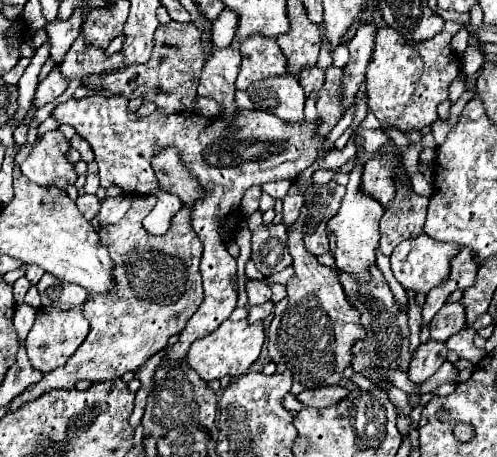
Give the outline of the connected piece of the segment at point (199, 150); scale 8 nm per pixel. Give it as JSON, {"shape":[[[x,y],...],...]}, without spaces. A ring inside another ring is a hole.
{"shape":[[[95,94],[95,96],[89,96],[89,98],[69,98],[67,102],[61,102],[53,108],[51,116],[59,122],[59,124],[71,124],[77,134],[81,138],[85,138],[93,152],[95,152],[95,162],[99,164],[99,178],[101,178],[101,186],[103,188],[109,188],[111,184],[117,184],[121,186],[121,190],[129,192],[129,194],[151,194],[157,198],[157,203],[152,211],[143,219],[143,227],[149,234],[165,234],[167,228],[169,228],[169,222],[171,218],[183,208],[183,202],[179,196],[175,194],[169,194],[169,192],[163,192],[163,188],[159,186],[157,178],[155,178],[155,170],[151,166],[151,160],[155,158],[157,150],[163,150],[167,146],[171,148],[177,148],[179,156],[183,158],[183,164],[187,166],[187,172],[189,174],[197,174],[197,180],[201,184],[201,190],[203,190],[203,196],[191,206],[191,224],[197,232],[197,236],[201,238],[203,242],[203,258],[201,258],[201,276],[203,276],[203,302],[199,306],[199,310],[189,318],[187,326],[183,328],[181,332],[181,338],[177,344],[173,346],[167,346],[163,352],[157,352],[153,358],[149,358],[141,368],[139,368],[139,380],[141,380],[141,388],[137,390],[135,394],[135,408],[133,408],[133,414],[129,418],[129,424],[131,428],[137,428],[141,424],[141,418],[143,418],[143,410],[145,410],[145,402],[147,402],[147,394],[149,394],[149,388],[153,386],[153,372],[155,368],[159,366],[159,362],[163,362],[165,356],[173,358],[173,360],[181,360],[187,356],[187,350],[189,346],[209,334],[211,330],[215,330],[223,320],[229,318],[229,314],[235,310],[237,306],[237,282],[235,282],[235,276],[237,276],[237,264],[235,264],[235,258],[227,252],[225,248],[225,242],[221,240],[221,234],[219,234],[219,224],[221,220],[239,206],[241,198],[243,198],[243,192],[255,184],[263,186],[267,182],[273,182],[273,180],[295,180],[305,168],[309,168],[313,164],[313,160],[319,156],[319,152],[323,150],[323,138],[321,140],[315,140],[315,124],[313,122],[299,122],[299,126],[295,124],[287,124],[287,122],[281,122],[279,124],[279,118],[275,118],[273,114],[267,114],[267,112],[259,112],[259,110],[239,110],[237,112],[237,130],[231,130],[227,128],[227,124],[221,120],[221,118],[203,118],[199,114],[193,114],[193,112],[179,112],[179,114],[163,114],[163,112],[153,112],[145,118],[137,118],[137,114],[129,112],[127,110],[127,98],[123,96],[111,96],[111,98],[105,98],[103,94]]]}

